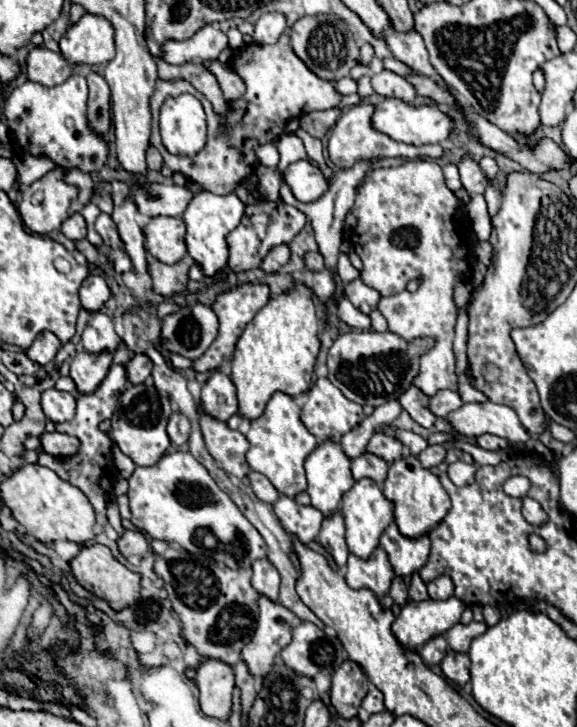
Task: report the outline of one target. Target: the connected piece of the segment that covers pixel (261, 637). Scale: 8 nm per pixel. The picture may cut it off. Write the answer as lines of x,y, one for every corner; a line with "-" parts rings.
260,596
260,618
252,640
242,648
242,660
256,678
264,678
274,658
288,646
294,614
282,604

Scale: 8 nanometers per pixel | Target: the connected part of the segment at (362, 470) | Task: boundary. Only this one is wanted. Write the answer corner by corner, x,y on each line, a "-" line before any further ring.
364,452
360,458
352,460
352,476
354,476
354,480
370,478
376,484
382,486
386,474
388,474
388,464
382,458
374,456
374,454

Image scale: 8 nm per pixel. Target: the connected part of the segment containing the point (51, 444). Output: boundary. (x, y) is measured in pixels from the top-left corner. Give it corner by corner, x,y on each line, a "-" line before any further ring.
44,432
44,436
40,436
42,442
42,450
52,454
52,456
70,456
78,450
78,438
68,436
68,434
60,434
60,432

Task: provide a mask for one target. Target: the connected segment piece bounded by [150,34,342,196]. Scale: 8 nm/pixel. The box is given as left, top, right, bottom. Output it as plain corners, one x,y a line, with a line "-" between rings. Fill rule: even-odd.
284,34
274,46
260,46
260,44
246,44
236,50
230,58
230,68
242,78
246,84
246,92
238,98
228,102
226,114
216,114
212,110
212,104
206,100
204,94
200,94
190,82
186,80
156,80
156,92
152,94
152,140
150,144
160,150
164,156
164,166
162,174
172,176
176,172
184,174
190,182
200,184
204,190
214,192
214,194
232,194
242,180
246,180
252,170
258,166
258,156
256,156
256,146
264,146
268,142
274,142
282,132
284,126
290,118
300,116
300,112
312,112
312,110
328,110
336,108
340,102
340,94
336,92
332,82
320,80
316,74
312,74
306,64
292,52
290,48
290,38
-
184,92
190,92
196,96
208,116
208,126
210,126
210,138
208,144
202,152
198,152
192,158
180,158
170,154
164,144
160,142
160,132
158,132
158,112
160,106
164,104
164,98
170,96
180,96

